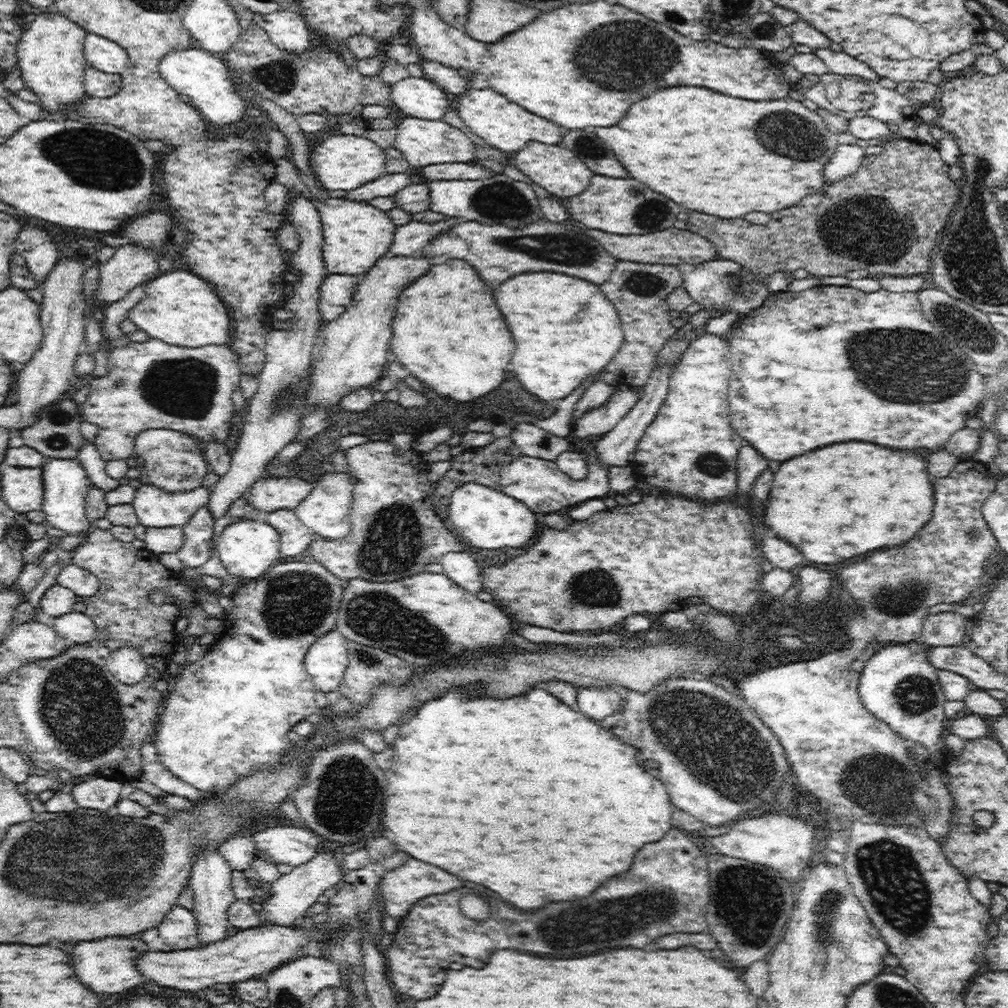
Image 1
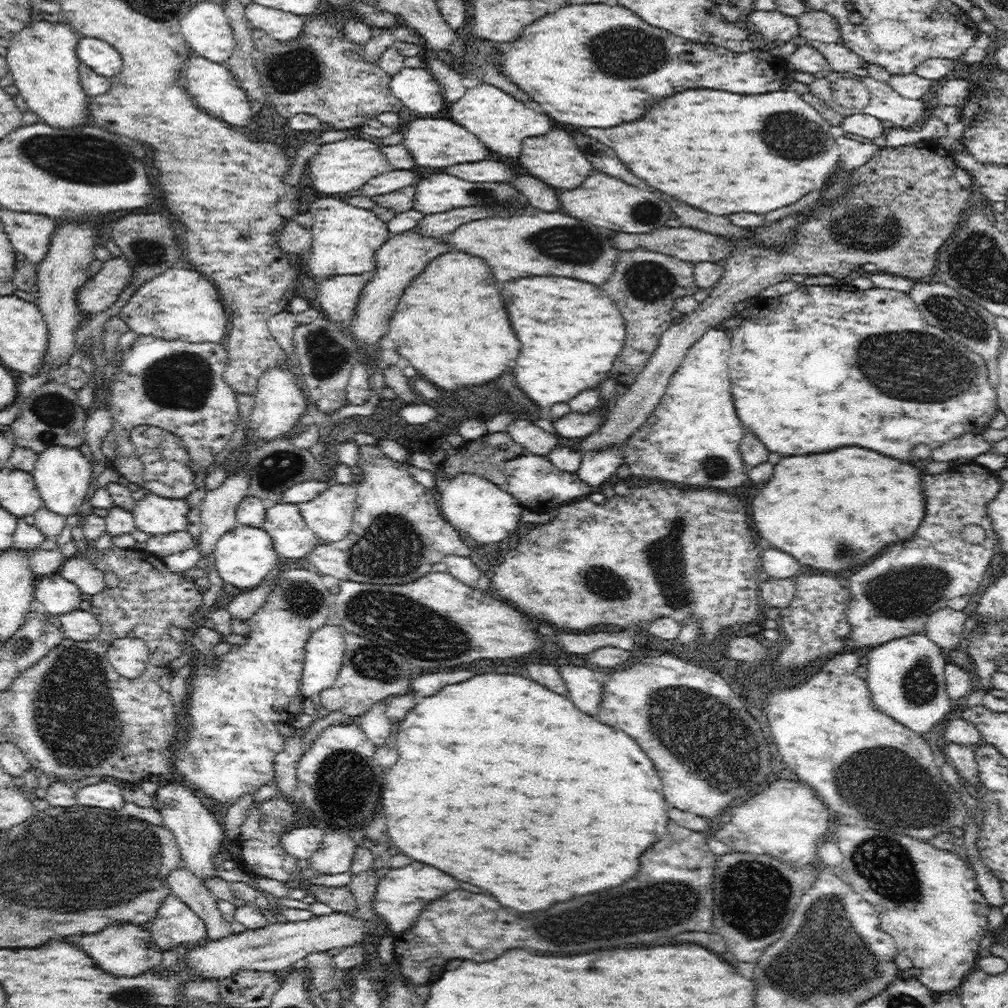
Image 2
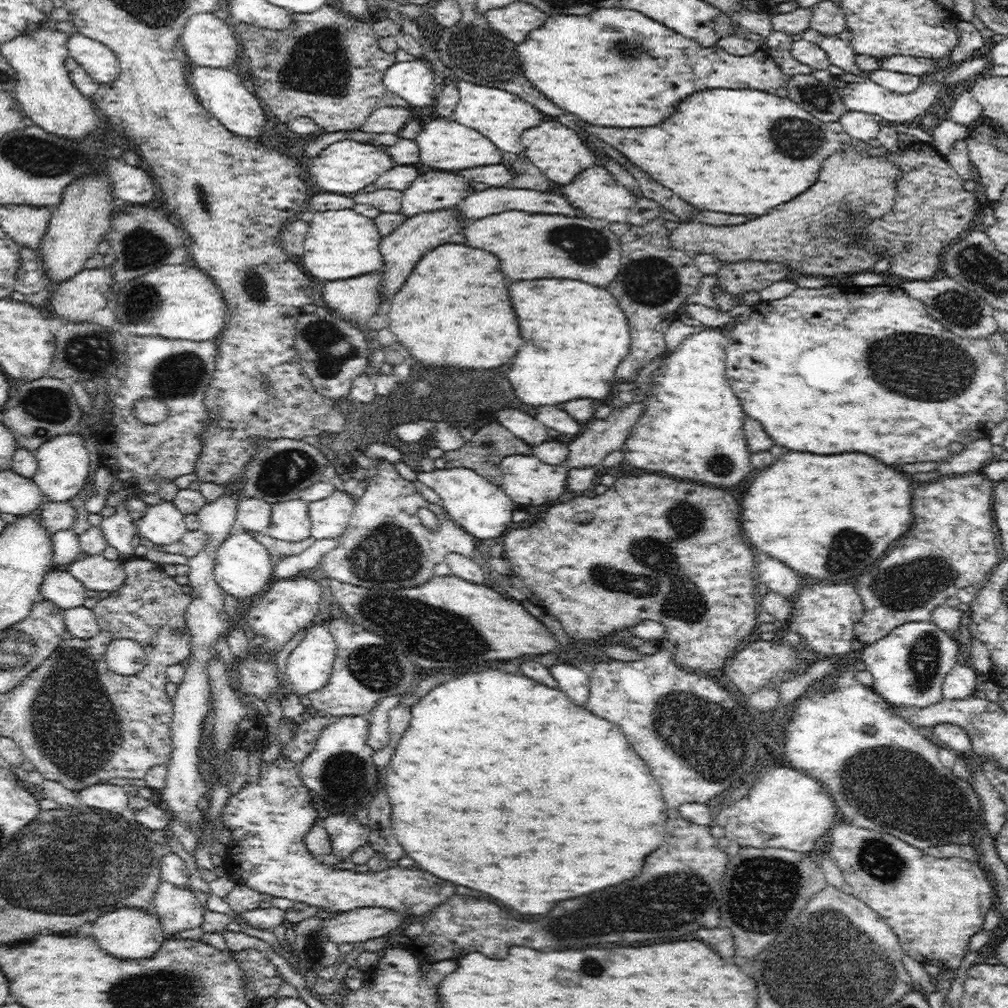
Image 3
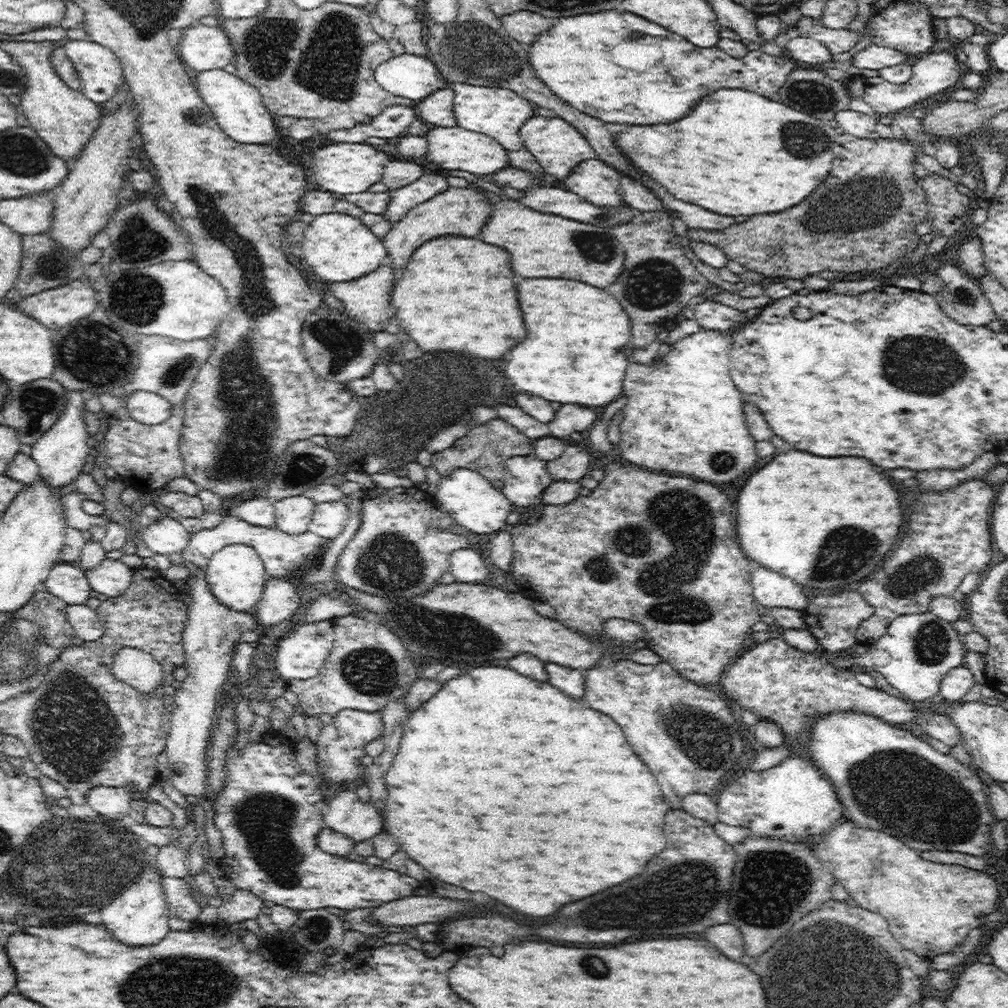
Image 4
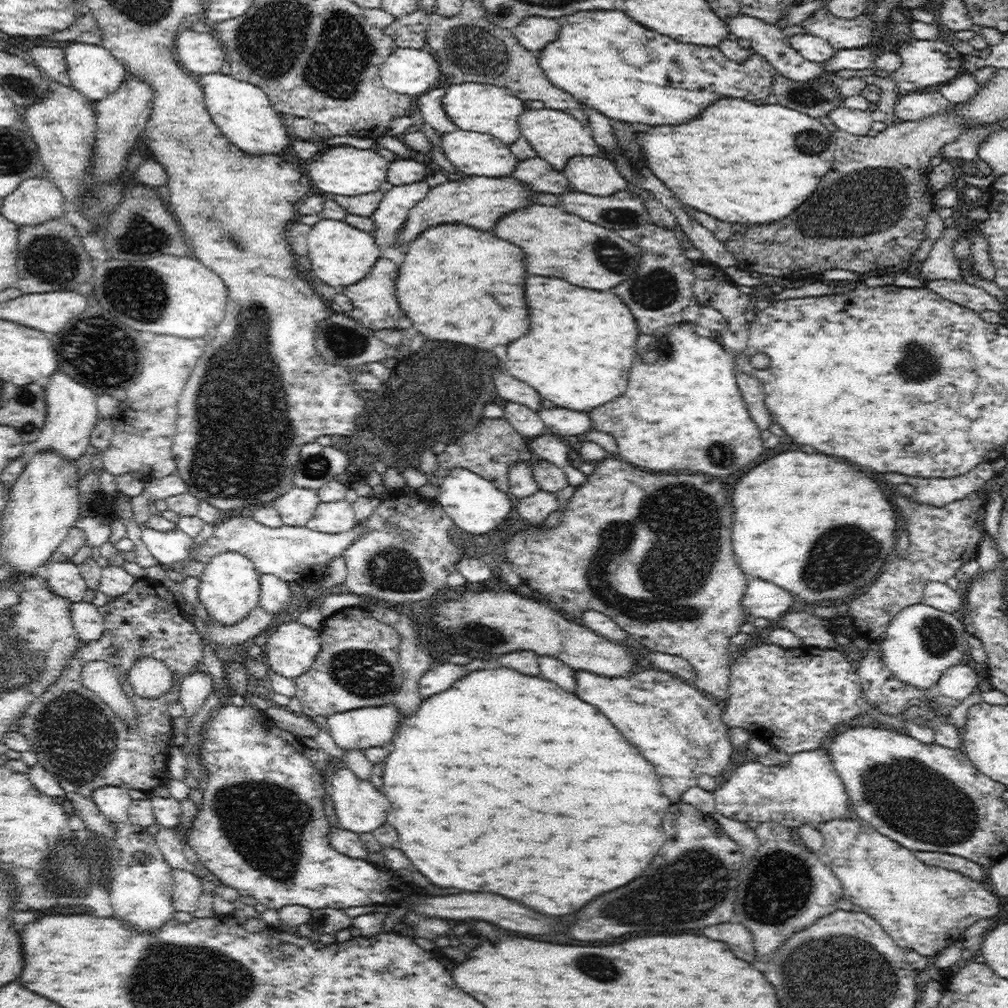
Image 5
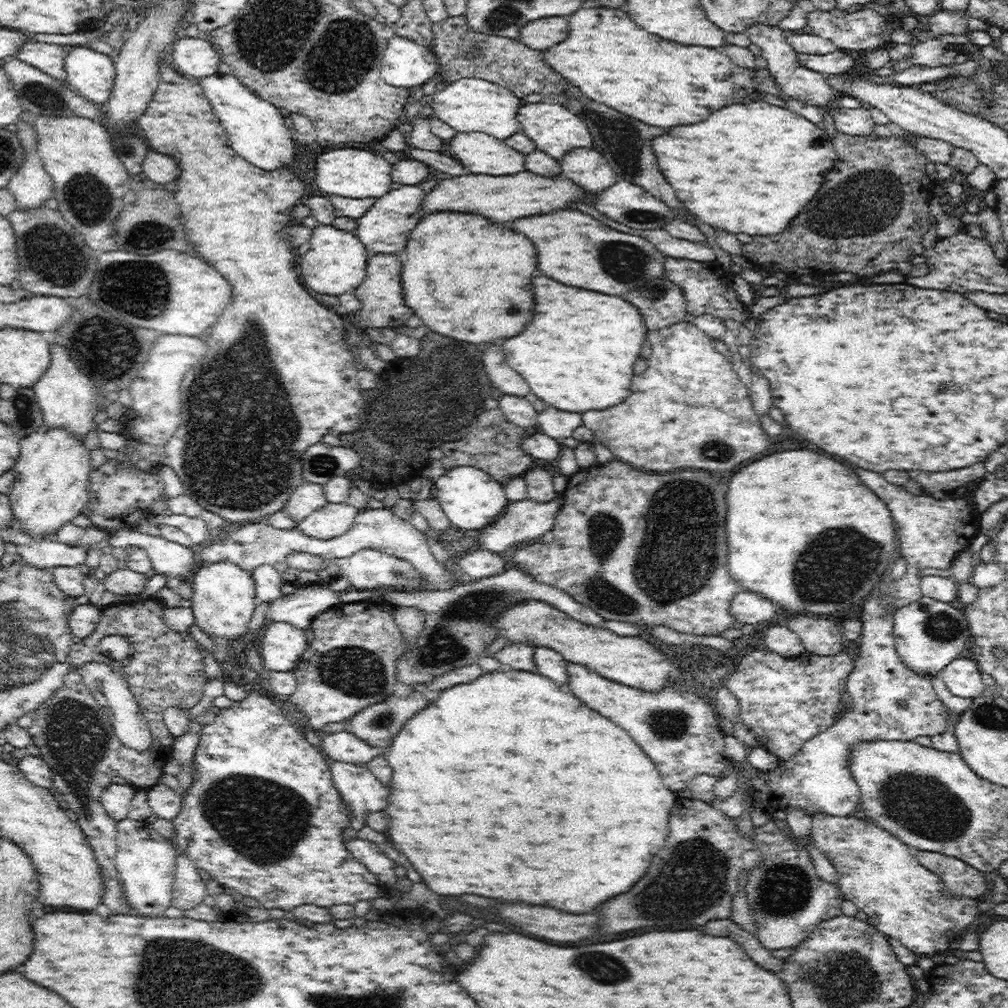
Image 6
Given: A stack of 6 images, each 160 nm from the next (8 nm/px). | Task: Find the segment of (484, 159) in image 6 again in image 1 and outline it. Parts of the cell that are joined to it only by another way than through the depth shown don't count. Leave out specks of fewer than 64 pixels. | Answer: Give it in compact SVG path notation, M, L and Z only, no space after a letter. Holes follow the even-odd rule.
M406 117L397 126L396 147L408 160L411 167L428 166L445 162L472 162L474 144L462 130L440 120L424 120Z

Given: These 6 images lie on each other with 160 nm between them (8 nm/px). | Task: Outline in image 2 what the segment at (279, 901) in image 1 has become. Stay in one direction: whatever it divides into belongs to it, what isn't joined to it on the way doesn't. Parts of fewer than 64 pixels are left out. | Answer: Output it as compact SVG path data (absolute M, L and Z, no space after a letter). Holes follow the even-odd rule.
M326 828L323 830L322 848L310 856L310 866L320 874L342 874L351 870L355 852L359 847L350 837L349 830Z

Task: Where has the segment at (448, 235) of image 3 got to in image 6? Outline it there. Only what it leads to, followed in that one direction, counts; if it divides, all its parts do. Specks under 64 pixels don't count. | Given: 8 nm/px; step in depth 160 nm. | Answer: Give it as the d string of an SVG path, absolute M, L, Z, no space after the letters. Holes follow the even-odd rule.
M529 170L518 174L492 176L468 173L464 176L442 179L424 197L424 212L476 212L496 224L512 222L524 216L548 214L558 208L568 208L572 202L582 200L584 190L569 178L544 178Z

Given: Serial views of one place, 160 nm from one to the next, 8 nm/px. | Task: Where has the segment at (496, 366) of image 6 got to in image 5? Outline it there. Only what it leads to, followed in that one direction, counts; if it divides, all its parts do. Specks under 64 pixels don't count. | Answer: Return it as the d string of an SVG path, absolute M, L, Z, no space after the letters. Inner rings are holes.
M494 370L492 374L494 374L494 384L496 384L494 394L500 394L507 401L524 404L532 410L540 410L542 400L540 400L540 394L532 386L528 386L528 384L524 384L512 376L506 376L500 370Z

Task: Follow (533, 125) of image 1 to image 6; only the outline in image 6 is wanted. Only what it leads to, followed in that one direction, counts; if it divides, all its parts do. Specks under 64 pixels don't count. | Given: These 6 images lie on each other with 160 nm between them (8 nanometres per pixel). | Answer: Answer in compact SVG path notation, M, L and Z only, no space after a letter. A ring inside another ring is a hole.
M460 78L456 82L444 83L433 94L430 101L436 118L450 125L457 133L485 132L504 141L521 130L517 114L523 100L510 89L481 78Z

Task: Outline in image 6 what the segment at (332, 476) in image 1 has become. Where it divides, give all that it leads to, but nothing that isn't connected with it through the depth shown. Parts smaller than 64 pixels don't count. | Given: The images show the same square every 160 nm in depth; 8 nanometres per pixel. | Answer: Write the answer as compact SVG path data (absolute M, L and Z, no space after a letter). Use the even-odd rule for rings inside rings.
M326 503L297 522L297 526L307 537L330 540L348 532L359 512L347 503Z

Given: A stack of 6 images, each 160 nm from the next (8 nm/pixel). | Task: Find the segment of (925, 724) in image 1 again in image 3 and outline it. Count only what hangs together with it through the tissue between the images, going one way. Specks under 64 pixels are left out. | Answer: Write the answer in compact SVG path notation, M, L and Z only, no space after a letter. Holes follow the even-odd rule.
M931 620L900 624L888 636L866 645L861 660L872 675L873 689L893 706L926 708L943 700L943 680L957 664L960 643Z

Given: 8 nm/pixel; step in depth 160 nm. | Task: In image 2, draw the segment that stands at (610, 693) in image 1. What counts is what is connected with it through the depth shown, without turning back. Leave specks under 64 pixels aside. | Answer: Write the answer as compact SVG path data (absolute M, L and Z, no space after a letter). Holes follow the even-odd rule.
M562 666L560 674L568 686L568 698L586 714L596 716L602 700L602 684L594 672L582 666Z

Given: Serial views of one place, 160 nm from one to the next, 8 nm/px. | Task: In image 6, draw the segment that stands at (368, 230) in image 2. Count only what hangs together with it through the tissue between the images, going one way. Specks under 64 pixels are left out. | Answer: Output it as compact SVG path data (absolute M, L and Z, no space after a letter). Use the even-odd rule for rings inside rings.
M318 225L313 228L309 243L310 249L297 262L306 286L320 294L339 297L362 284L366 276L367 252L355 232L341 231L334 225Z

